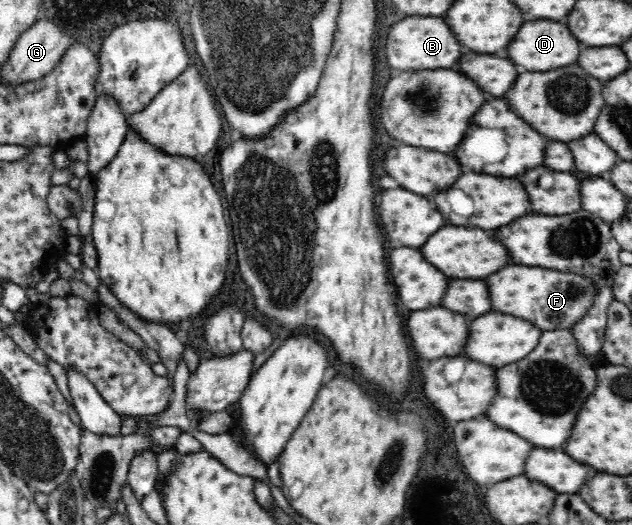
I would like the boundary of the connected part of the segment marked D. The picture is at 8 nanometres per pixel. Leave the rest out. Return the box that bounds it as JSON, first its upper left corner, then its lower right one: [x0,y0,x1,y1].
[507,20,579,72]

